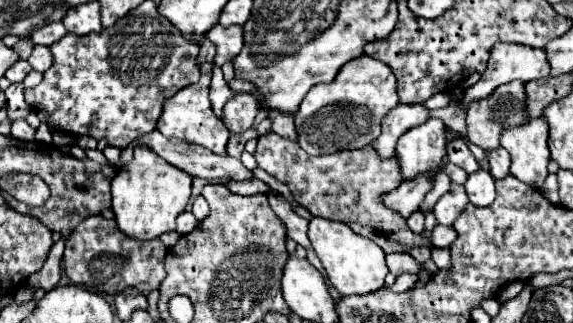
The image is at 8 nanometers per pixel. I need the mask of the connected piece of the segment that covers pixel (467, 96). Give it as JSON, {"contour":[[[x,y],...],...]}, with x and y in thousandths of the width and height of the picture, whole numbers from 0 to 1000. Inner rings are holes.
{"contour":[[[866,133],[855,158],[855,183],[852,183],[852,207],[848,220],[841,226],[841,238],[834,245],[834,257],[820,263],[817,276],[810,276],[810,294],[803,313],[796,313],[792,325],[799,337],[806,337],[810,350],[817,344],[820,319],[855,294],[869,263],[876,257],[890,257],[897,245],[908,245],[914,257],[928,251],[928,245],[946,245],[946,238],[956,238],[960,232],[960,195],[953,183],[953,158],[949,152],[935,152],[935,146],[911,146],[904,133]]]}

